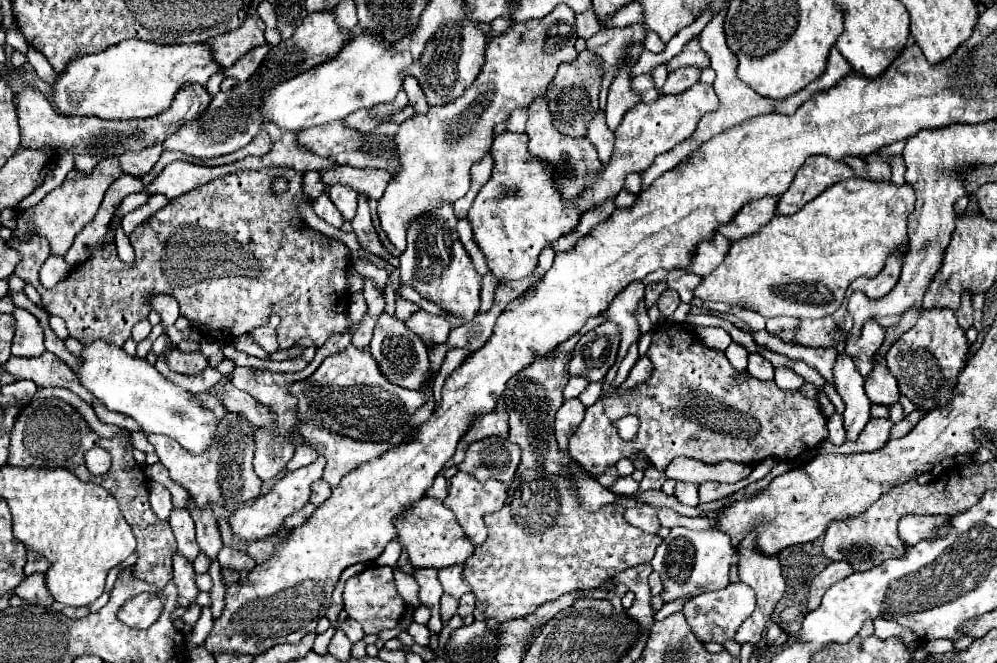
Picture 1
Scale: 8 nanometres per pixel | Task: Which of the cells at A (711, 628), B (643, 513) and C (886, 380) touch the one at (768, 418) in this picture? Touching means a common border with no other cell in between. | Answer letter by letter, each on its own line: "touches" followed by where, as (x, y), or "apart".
A: apart
B: apart
C: apart

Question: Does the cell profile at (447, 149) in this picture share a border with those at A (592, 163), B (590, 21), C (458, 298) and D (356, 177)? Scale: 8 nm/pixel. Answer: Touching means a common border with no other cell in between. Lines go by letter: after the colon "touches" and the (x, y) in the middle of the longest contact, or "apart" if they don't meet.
A: touches (536, 97)
B: touches (576, 24)
C: touches (419, 217)
D: touches (385, 187)

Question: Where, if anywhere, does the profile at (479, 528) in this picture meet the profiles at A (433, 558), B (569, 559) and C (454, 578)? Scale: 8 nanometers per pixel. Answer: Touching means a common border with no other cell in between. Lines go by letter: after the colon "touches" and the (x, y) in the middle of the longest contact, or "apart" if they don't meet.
A: touches (457, 523)
B: touches (491, 513)
C: apart

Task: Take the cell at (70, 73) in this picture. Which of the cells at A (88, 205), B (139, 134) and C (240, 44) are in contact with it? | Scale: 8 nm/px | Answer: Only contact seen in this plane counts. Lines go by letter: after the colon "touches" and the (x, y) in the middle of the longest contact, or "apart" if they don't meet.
A: apart
B: touches (130, 118)
C: touches (211, 55)

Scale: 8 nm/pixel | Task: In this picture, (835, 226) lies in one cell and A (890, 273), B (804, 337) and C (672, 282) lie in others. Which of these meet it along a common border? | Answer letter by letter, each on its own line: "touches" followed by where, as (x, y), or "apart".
A: touches (877, 273)
B: touches (816, 318)
C: touches (695, 287)

